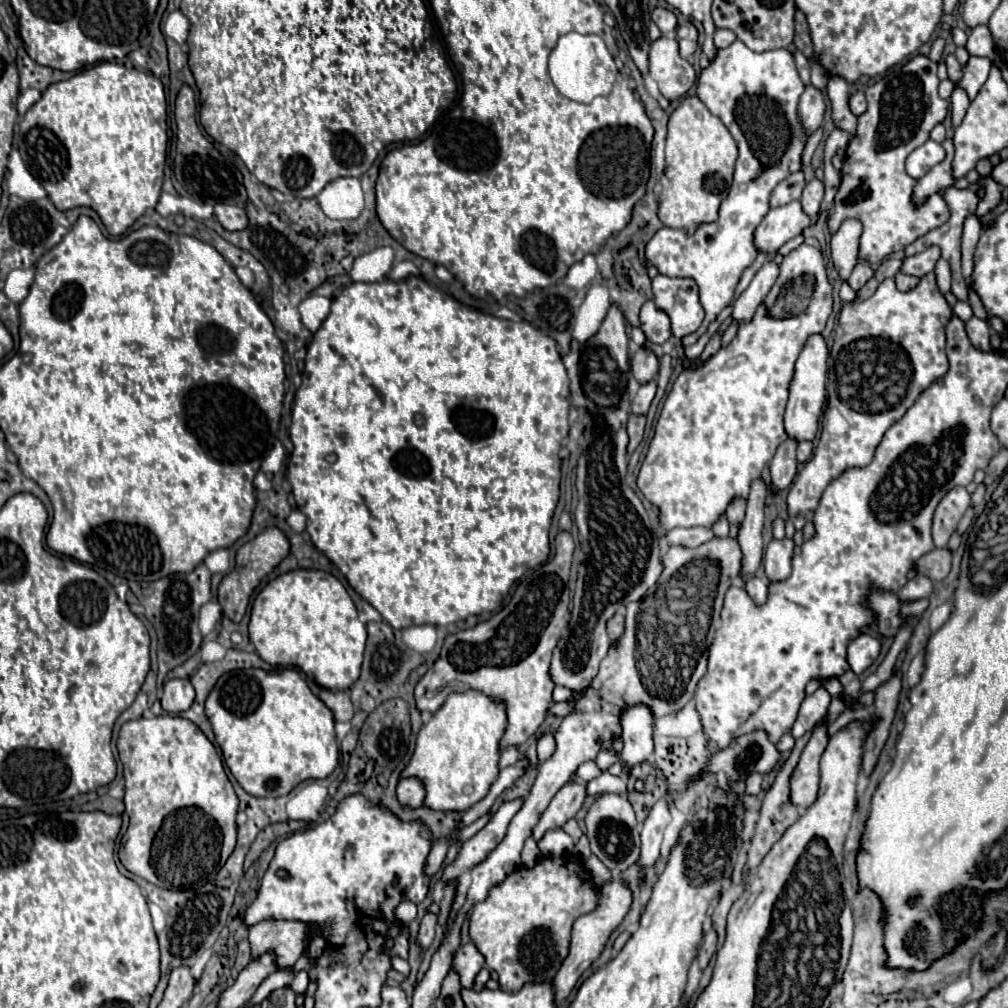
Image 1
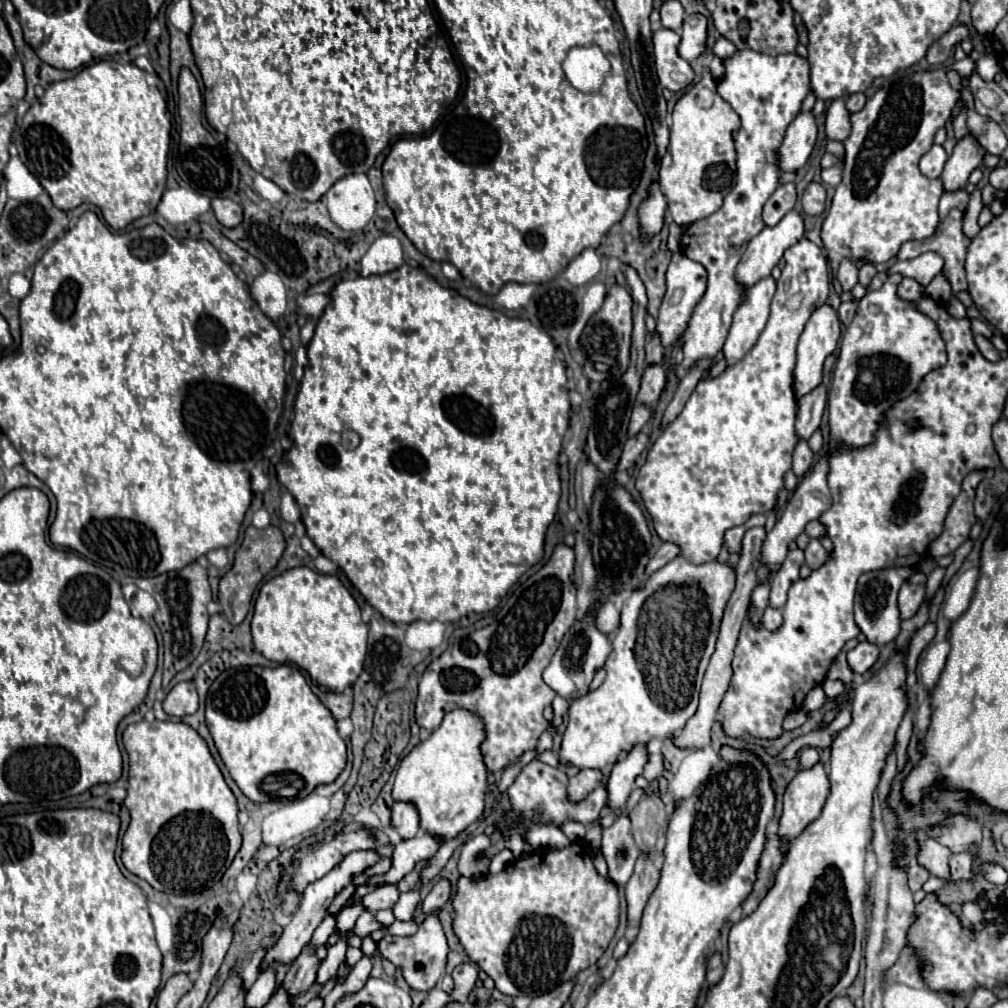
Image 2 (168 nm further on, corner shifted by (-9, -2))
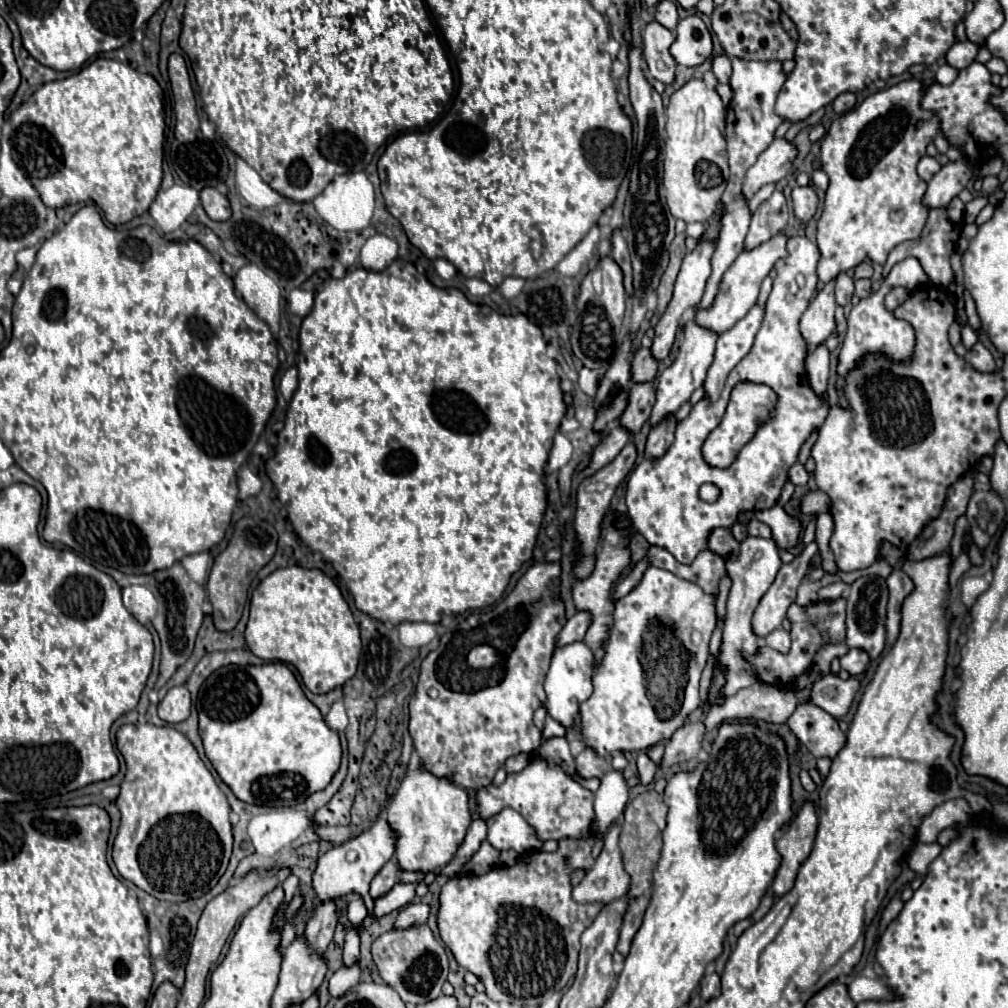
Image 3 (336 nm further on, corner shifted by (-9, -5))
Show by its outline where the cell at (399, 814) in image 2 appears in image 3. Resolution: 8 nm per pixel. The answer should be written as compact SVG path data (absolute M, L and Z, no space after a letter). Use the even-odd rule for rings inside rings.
M382 815L368 831L342 843L340 847L328 849L318 859L318 867L312 877L312 887L316 891L316 899L318 897L334 897L336 899L336 897L348 895L350 891L356 891L364 897L368 911L372 911L372 897L368 893L370 881L382 869L382 865L386 861L390 861L392 855L394 855L394 833L390 833L390 825L386 821L386 815Z

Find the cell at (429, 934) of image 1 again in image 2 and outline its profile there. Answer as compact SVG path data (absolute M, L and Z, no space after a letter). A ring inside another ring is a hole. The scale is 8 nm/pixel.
M426 916L426 920L420 924L420 928L414 936L406 936L406 938L384 936L378 942L378 950L384 958L388 958L392 964L396 964L402 970L410 988L432 990L434 984L438 982L442 970L444 970L448 944L446 944L446 936L444 936L444 930L442 930L442 924L440 924L438 916Z

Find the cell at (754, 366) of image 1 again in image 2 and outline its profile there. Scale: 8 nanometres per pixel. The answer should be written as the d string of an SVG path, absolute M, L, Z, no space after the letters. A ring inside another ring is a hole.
M808 238L790 246L784 252L784 260L786 264L782 268L782 278L778 280L778 292L772 300L768 324L754 348L740 362L728 366L720 376L698 382L684 410L662 430L650 448L646 464L636 478L636 488L654 520L658 536L664 542L678 544L682 556L690 558L690 562L716 560L726 530L742 526L754 514L768 514L776 502L778 490L784 486L784 474L792 468L792 452L798 442L794 432L796 404L792 390L796 344L812 312L828 302L830 270L822 248Z

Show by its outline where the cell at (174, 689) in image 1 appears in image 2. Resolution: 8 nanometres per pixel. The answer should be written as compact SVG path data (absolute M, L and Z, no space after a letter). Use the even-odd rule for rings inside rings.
M178 682L164 700L164 712L170 716L188 716L198 710L198 692L194 682Z

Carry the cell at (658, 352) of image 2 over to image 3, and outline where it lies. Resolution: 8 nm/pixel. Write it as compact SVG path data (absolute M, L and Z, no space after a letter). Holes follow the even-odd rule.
M640 347L634 357L632 357L632 381L634 383L646 383L646 381L654 381L656 379L656 371L658 371L658 361L654 361L650 349Z

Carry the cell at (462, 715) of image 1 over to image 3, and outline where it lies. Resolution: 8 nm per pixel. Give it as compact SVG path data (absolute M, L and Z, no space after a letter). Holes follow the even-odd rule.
M424 769L408 771L388 805L388 825L396 833L396 849L394 857L402 871L418 871L428 873L446 865L456 847L462 843L466 829L470 827L470 811L468 811L468 795L462 787L452 781L442 781Z

